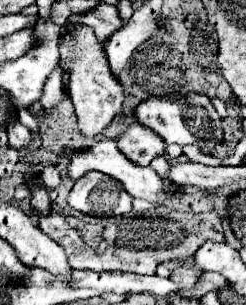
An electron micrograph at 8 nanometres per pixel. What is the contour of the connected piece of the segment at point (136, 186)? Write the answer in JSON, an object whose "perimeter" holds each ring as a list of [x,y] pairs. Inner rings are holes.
{"perimeter":[[[102,139],[98,141],[96,145],[88,147],[88,149],[66,149],[66,155],[70,159],[68,163],[68,177],[72,181],[78,181],[84,173],[88,171],[100,171],[100,173],[106,173],[114,179],[118,179],[126,191],[130,191],[132,197],[138,197],[138,199],[146,199],[150,203],[156,203],[156,205],[166,205],[168,201],[172,201],[180,191],[182,191],[182,185],[178,183],[172,183],[172,185],[166,185],[166,181],[152,169],[152,167],[138,167],[138,165],[132,165],[122,153],[120,149],[116,147],[116,141],[114,139]]]}

